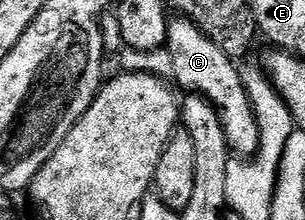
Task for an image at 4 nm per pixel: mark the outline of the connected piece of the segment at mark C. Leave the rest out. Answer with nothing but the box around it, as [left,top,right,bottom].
[164,18,260,158]

